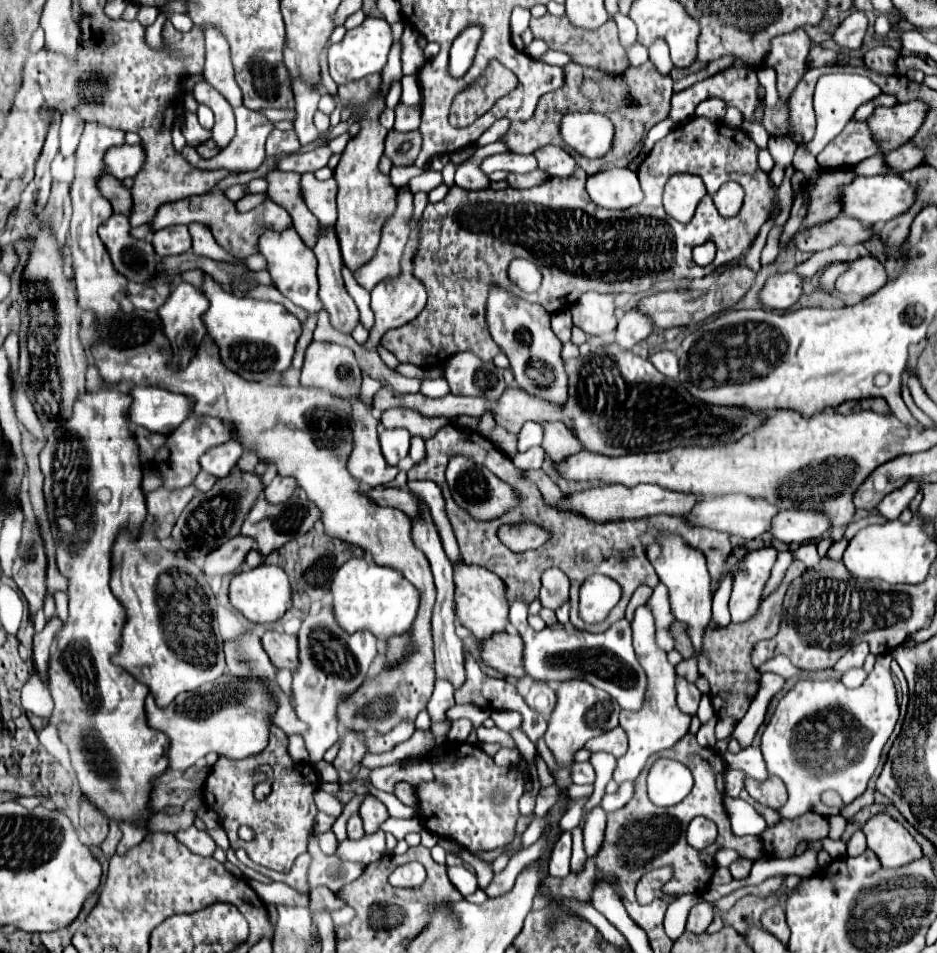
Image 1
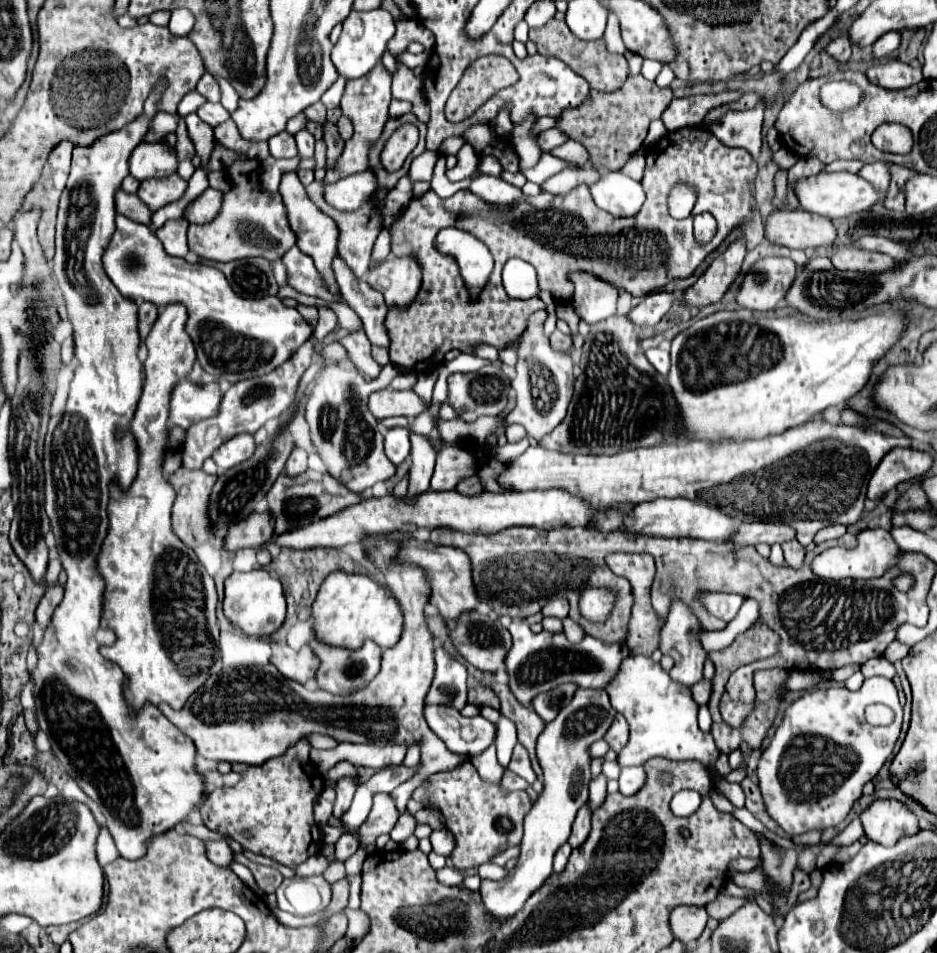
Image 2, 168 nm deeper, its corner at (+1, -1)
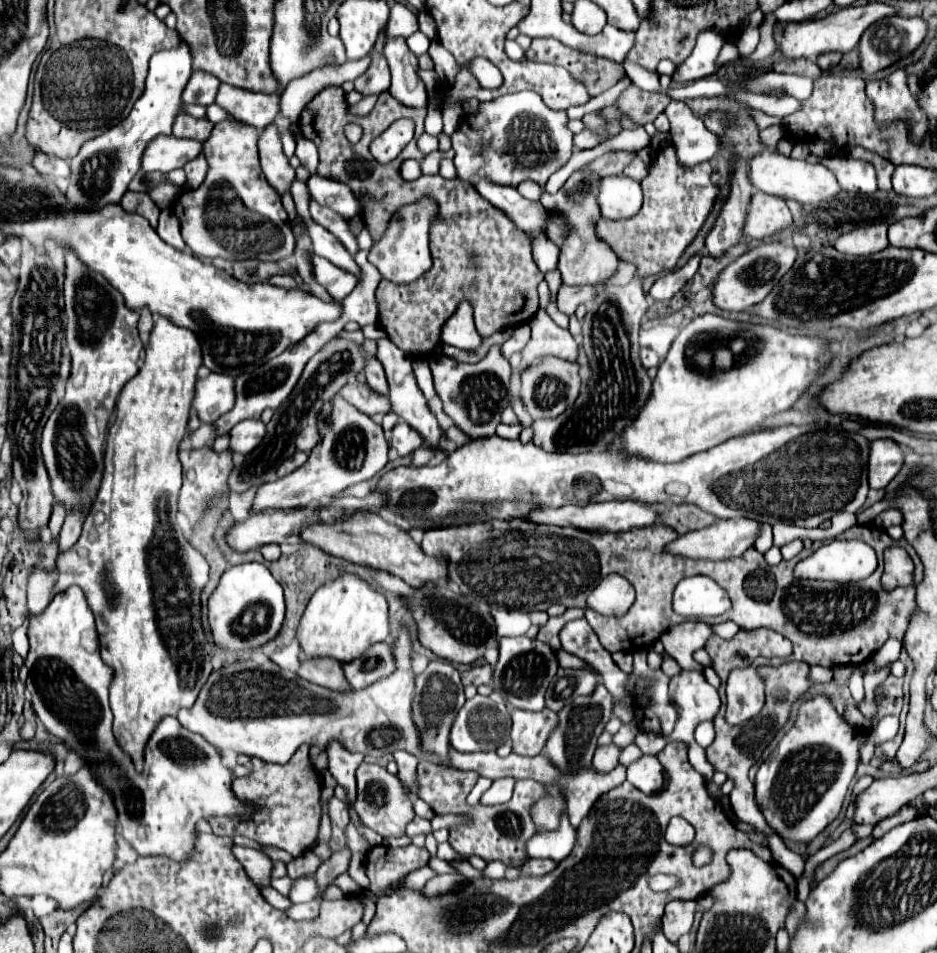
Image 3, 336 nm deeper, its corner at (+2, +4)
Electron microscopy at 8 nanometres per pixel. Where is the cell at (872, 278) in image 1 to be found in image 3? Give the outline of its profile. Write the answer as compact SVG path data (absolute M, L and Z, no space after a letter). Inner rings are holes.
M867 225L861 229L853 229L851 233L841 235L835 241L835 249L839 253L849 255L873 255L887 247L887 225Z

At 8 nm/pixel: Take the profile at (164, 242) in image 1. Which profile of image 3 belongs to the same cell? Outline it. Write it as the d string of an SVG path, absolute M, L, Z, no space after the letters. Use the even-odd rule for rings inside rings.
M161 211L159 225L157 225L157 233L159 233L159 237L161 237L165 243L169 243L169 245L173 245L173 247L177 247L177 249L181 249L181 251L185 249L185 243L183 243L181 233L179 233L179 219L177 219L173 213Z

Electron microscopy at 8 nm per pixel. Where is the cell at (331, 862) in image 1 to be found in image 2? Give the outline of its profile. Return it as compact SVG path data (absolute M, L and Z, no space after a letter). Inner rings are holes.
M318 854L318 856L310 856L306 862L302 862L298 868L296 868L296 874L298 876L318 876L318 874L322 874L324 870L328 868L328 860L322 856L322 854Z

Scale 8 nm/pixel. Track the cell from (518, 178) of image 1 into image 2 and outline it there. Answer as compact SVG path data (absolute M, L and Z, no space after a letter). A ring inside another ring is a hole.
M568 168L552 176L548 182L544 182L542 188L550 194L568 194L580 184L592 186L594 182L598 182L598 178L600 178L600 172L596 168Z

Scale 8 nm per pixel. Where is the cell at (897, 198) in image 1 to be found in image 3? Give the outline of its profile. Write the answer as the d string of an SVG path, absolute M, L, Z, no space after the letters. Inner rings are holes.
M775 149L763 151L761 155L757 155L751 161L749 179L759 191L777 195L777 197L791 197L791 199L799 201L801 205L819 205L819 203L825 203L825 201L837 197L843 191L841 185L837 185L837 177L833 177L833 173L829 173L829 169L825 169L825 165L821 165L821 163L813 165L813 163L797 161L793 157L783 157Z

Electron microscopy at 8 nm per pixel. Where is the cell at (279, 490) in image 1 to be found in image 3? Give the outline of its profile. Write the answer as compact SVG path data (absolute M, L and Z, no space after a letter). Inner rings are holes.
M309 425L309 427L305 427L305 429L299 433L295 445L297 445L297 449L301 449L301 451L305 451L305 453L311 453L311 449L317 445L317 441L319 441L317 427L315 427L315 425Z

